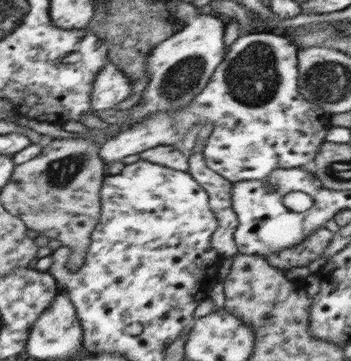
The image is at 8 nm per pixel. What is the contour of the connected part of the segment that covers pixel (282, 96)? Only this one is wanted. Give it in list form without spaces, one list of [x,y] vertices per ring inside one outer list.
[[[259,30],[258,32],[247,33],[246,35],[238,36],[234,42],[228,47],[228,51],[225,54],[225,60],[222,60],[221,64],[218,64],[214,75],[205,87],[191,100],[190,104],[177,108],[175,112],[155,112],[155,114],[149,114],[145,118],[141,119],[141,122],[132,124],[126,129],[120,131],[116,136],[110,136],[108,140],[104,141],[99,148],[99,157],[103,160],[104,164],[110,164],[110,162],[118,162],[127,156],[137,155],[139,152],[145,151],[150,147],[157,147],[160,145],[178,146],[182,136],[186,131],[196,122],[200,122],[202,126],[206,123],[212,124],[212,130],[205,142],[202,149],[202,153],[205,154],[205,160],[209,165],[210,169],[217,172],[220,176],[223,176],[227,181],[237,183],[244,180],[262,180],[265,179],[269,174],[276,168],[296,168],[301,165],[307,165],[312,163],[313,158],[317,152],[320,151],[320,146],[325,142],[325,134],[328,132],[329,125],[329,114],[324,112],[319,106],[316,108],[314,104],[306,100],[300,93],[299,79],[300,70],[298,70],[297,64],[298,46],[291,41],[287,36],[278,34],[277,32],[267,32],[265,30]]]

